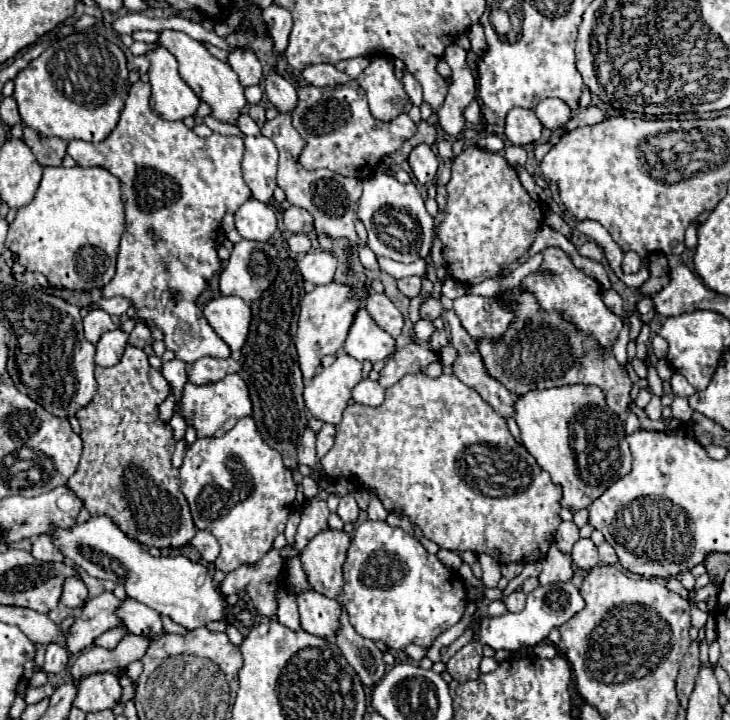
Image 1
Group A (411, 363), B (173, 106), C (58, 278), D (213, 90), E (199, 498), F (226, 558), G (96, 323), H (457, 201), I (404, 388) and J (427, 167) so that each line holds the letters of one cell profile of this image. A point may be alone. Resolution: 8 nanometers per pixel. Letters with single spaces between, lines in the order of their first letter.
A
B
C
D
E F
G
H
I
J

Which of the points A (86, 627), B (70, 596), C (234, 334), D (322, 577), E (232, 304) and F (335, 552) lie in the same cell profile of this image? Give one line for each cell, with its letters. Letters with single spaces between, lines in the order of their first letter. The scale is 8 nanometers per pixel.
A
B
C E
D F

